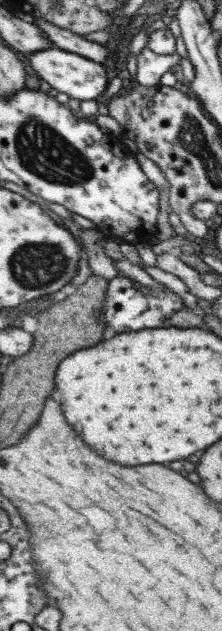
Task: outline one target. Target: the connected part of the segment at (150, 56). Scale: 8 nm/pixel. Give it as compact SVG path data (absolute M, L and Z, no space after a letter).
M144 48L138 55L137 82L145 87L151 87L159 83L160 77L170 72L171 67L178 65L181 57L173 52L170 55L157 55L148 48Z

